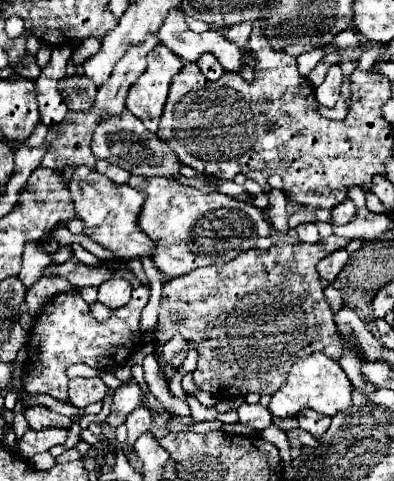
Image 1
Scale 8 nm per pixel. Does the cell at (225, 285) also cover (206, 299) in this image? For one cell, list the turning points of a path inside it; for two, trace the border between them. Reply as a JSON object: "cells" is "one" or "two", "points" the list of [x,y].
{"cells":"one","points":[[218,298]]}

